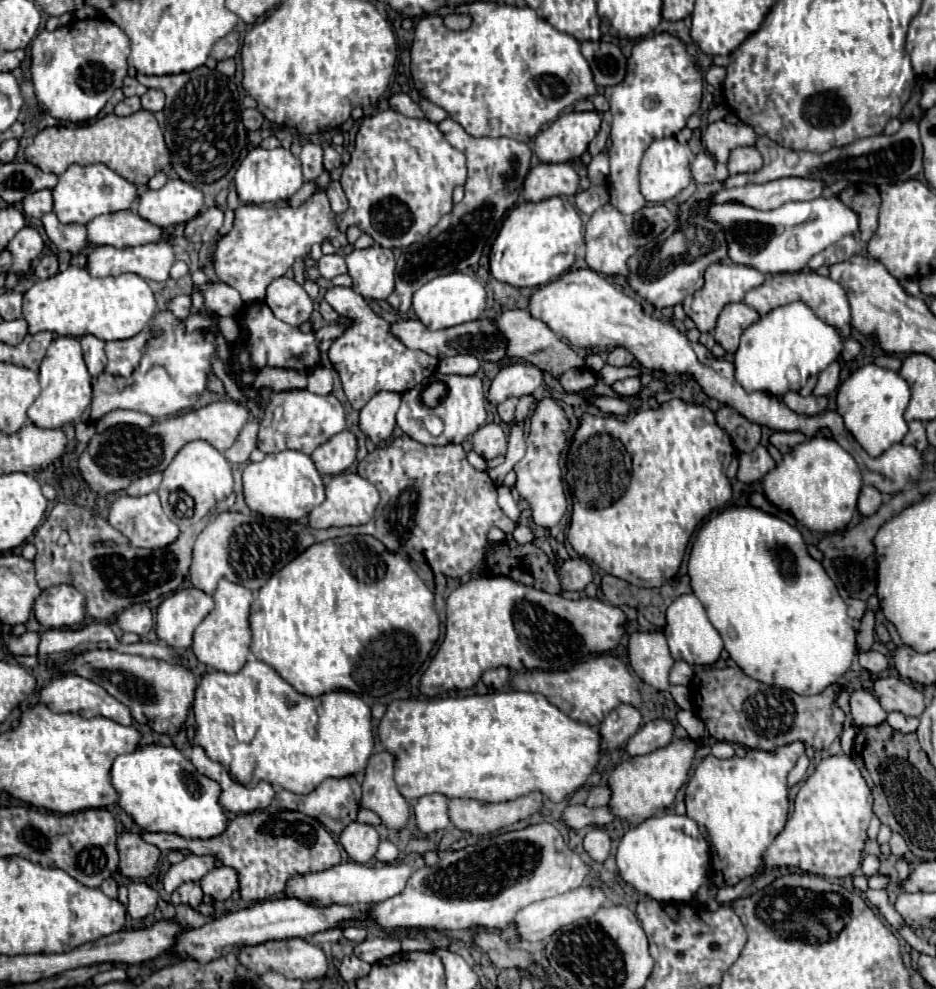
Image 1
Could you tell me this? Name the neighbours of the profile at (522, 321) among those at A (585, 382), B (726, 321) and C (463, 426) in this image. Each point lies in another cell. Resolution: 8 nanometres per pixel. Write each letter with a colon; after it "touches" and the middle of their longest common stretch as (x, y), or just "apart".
A: touches (571, 369)
B: apart
C: apart

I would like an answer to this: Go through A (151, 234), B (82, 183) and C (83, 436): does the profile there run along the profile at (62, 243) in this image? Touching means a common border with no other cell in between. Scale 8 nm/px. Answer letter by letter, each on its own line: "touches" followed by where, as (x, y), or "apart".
A: touches (86, 235)
B: touches (66, 223)
C: apart

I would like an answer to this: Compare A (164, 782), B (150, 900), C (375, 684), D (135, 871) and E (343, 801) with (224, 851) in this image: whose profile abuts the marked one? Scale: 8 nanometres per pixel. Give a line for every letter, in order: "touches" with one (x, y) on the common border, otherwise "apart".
A: touches (184, 836)
B: apart
C: apart
D: touches (150, 843)
E: touches (309, 816)

